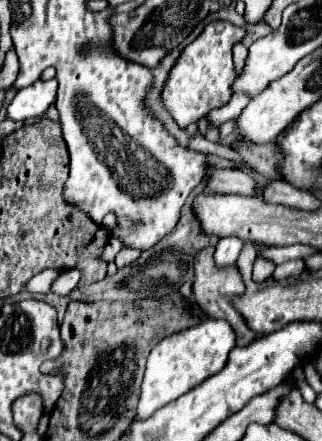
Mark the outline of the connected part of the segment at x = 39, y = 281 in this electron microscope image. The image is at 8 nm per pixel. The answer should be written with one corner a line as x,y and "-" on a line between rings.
45,269
41,273
37,273
35,277
31,277
25,285
25,291
27,293
49,293
49,287
53,283
53,279
59,275
61,271
55,271
55,269

